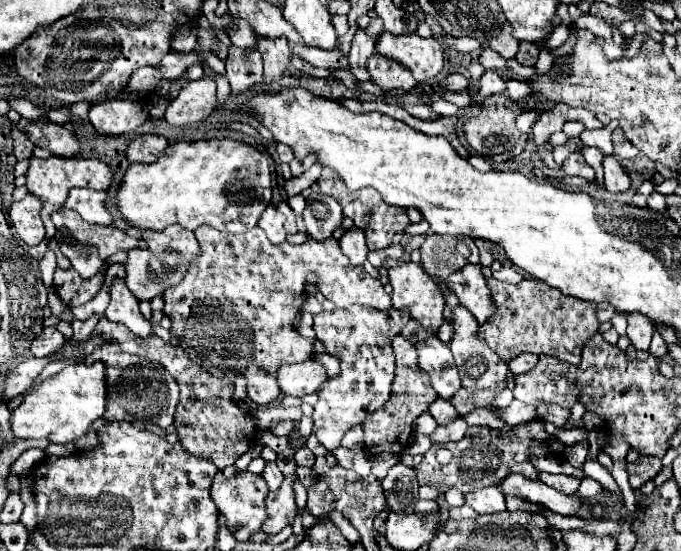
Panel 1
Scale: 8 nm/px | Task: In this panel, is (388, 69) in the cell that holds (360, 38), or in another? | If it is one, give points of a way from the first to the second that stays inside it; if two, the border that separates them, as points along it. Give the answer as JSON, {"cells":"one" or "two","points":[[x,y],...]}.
{"cells":"two","points":[[372,81],[371,75],[367,70],[367,62],[370,58],[370,55],[373,55],[375,51]]}

